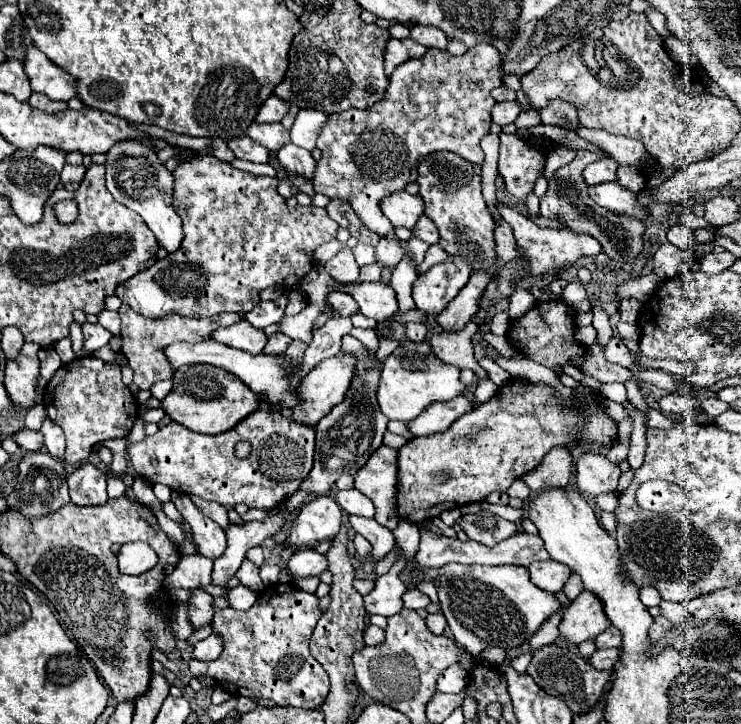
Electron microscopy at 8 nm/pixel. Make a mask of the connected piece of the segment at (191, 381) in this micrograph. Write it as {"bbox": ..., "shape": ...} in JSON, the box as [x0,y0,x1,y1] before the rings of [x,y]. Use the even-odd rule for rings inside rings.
{"bbox":[162,364,260,434],"shape":[[[210,364],[180,366],[180,370],[174,372],[174,386],[170,394],[162,400],[162,408],[172,420],[200,434],[222,434],[234,428],[258,406],[260,400],[254,392],[250,392],[248,386],[244,386],[244,382],[240,382],[234,374],[228,374],[222,368]]]}

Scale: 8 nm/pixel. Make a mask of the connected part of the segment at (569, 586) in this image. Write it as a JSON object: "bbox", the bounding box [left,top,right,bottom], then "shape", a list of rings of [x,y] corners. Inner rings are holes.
{"bbox":[562,574,584,602],"shape":[[[572,574],[572,576],[568,578],[568,582],[566,582],[566,586],[562,588],[562,592],[568,596],[570,602],[572,602],[578,594],[582,594],[582,590],[584,590],[584,586],[582,586],[582,580],[580,580],[578,574]]]}

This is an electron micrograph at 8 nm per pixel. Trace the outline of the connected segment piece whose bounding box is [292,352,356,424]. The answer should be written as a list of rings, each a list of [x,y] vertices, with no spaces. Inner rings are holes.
[[[338,352],[336,356],[324,358],[320,364],[316,364],[312,372],[302,380],[302,386],[300,386],[302,402],[292,410],[292,420],[300,424],[318,424],[320,418],[330,414],[330,410],[344,400],[354,378],[354,370],[356,370],[356,358],[344,352]]]

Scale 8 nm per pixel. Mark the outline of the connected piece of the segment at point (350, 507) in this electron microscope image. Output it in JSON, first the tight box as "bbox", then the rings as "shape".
{"bbox":[336,488,374,518],"shape":[[[352,488],[352,490],[340,490],[336,494],[336,502],[348,514],[356,514],[356,516],[364,516],[364,518],[372,518],[374,516],[374,504],[372,504],[372,500],[366,498],[356,488]]]}

